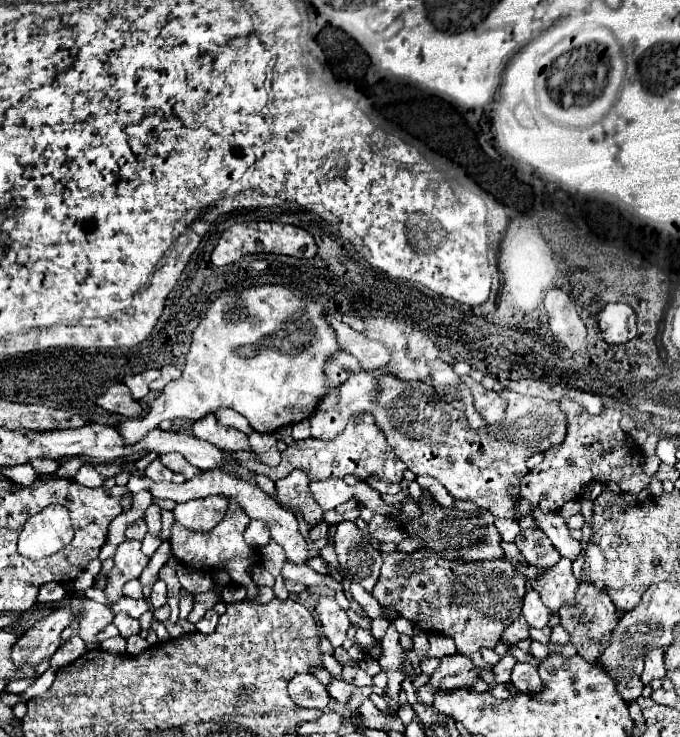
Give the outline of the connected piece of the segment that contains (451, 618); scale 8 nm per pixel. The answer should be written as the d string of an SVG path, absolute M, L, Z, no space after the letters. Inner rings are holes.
M416 549L412 553L382 553L380 577L372 589L376 601L400 613L426 633L440 633L454 639L460 655L470 657L480 669L480 679L488 687L496 687L492 667L478 655L482 647L494 649L502 631L520 617L526 579L514 573L508 561L448 561L438 553Z

